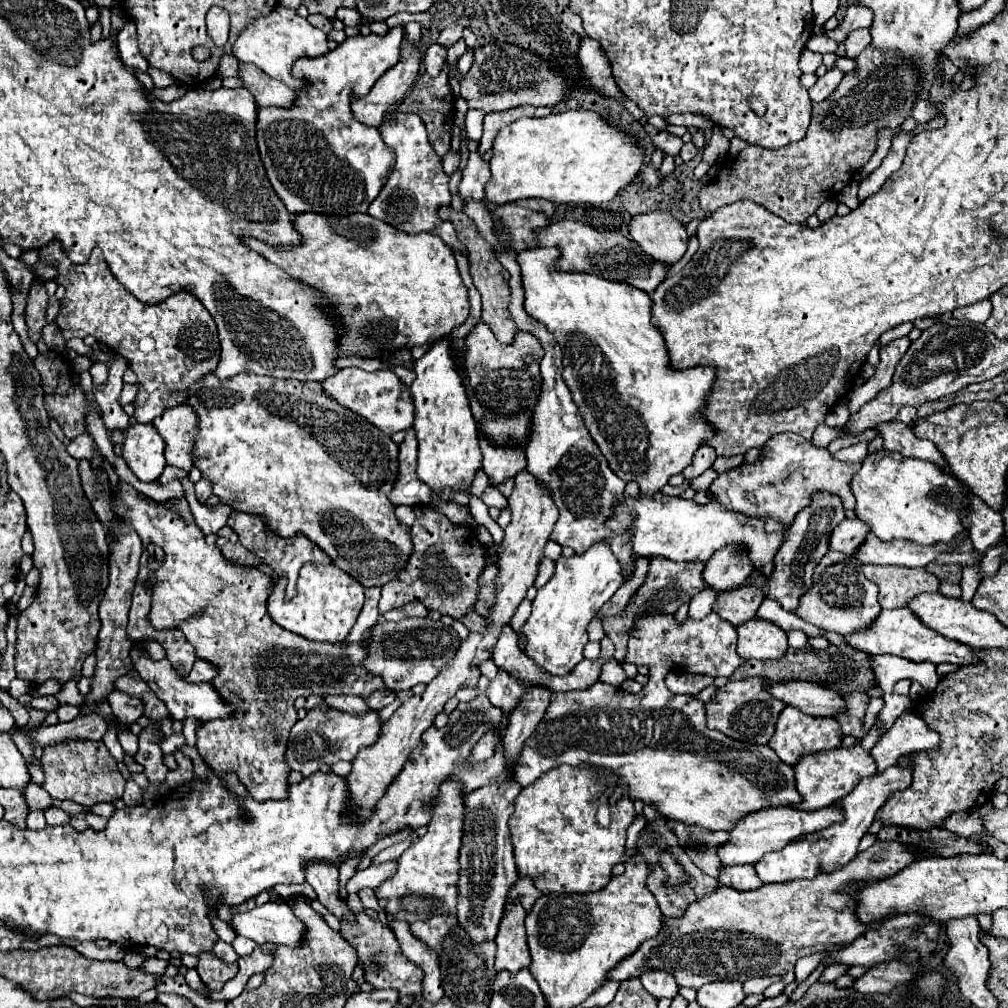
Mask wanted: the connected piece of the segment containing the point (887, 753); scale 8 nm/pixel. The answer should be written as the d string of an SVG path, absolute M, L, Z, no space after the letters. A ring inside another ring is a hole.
M903 713L895 725L883 733L883 737L871 749L871 757L877 763L877 771L885 771L891 765L897 765L907 753L931 751L939 747L939 733L933 731L919 715Z

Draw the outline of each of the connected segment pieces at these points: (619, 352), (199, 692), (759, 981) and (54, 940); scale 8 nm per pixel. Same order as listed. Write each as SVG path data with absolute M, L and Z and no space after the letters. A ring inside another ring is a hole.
M535 247L535 249L525 249L517 255L517 263L521 263L527 313L531 317L535 317L537 321L541 321L555 335L559 347L563 349L563 381L573 395L573 401L575 401L575 405L577 405L587 429L589 429L589 435L593 437L593 441L597 443L597 447L601 449L605 459L609 461L609 467L613 469L613 473L617 477L621 477L623 481L635 481L645 497L653 497L655 493L659 493L667 485L671 475L681 473L687 467L687 463L693 459L695 451L701 447L701 441L709 439L713 435L713 429L703 419L701 409L705 407L705 397L709 395L709 387L715 381L715 369L713 367L691 367L691 369L685 369L685 371L675 371L669 365L669 355L667 355L665 341L663 341L661 333L651 325L651 297L647 293L641 293L639 289L633 289L631 285L617 283L617 281L607 281L607 279L589 275L589 273L559 271L555 267L557 259L559 259L559 249L557 247Z
M137 643L137 647L131 649L131 659L133 659L133 667L139 671L141 679L145 679L149 689L153 689L153 693L167 705L169 717L173 721L181 721L185 717L193 717L197 721L211 721L211 719L219 719L219 717L229 717L229 705L225 705L225 701L221 701L221 697L217 695L215 689L211 689L209 683L191 685L191 683L183 681L181 675L169 663L169 659L161 659L161 661L151 659L147 655L145 647L139 643Z
M751 977L743 983L743 987L747 995L753 995L753 993L763 993L771 983L777 983L777 981L779 977Z
M47 933L43 937L37 937L37 941L27 941L23 949L41 949L41 947L51 947L51 945L63 945L63 939Z

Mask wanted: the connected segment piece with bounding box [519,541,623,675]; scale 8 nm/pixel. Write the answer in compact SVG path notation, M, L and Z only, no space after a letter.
M601 541L589 547L583 557L559 557L551 581L537 591L531 617L525 621L519 635L523 637L523 653L549 675L567 675L583 661L583 647L587 643L587 625L597 615L603 603L623 585L623 573L617 557Z

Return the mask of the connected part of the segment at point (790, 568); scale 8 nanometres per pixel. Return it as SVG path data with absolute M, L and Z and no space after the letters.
M817 491L813 495L811 505L805 507L801 513L797 513L795 521L791 523L785 545L781 545L781 549L777 551L777 565L773 577L769 579L769 593L767 593L769 599L781 603L785 611L793 611L797 607L797 599L811 585L811 577L813 577L813 569L817 567L817 561L821 561L821 557L829 549L829 537L833 529L843 519L845 519L845 509L837 495L831 495L827 491Z

